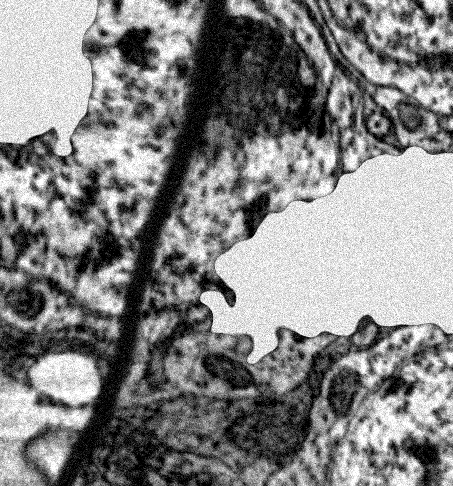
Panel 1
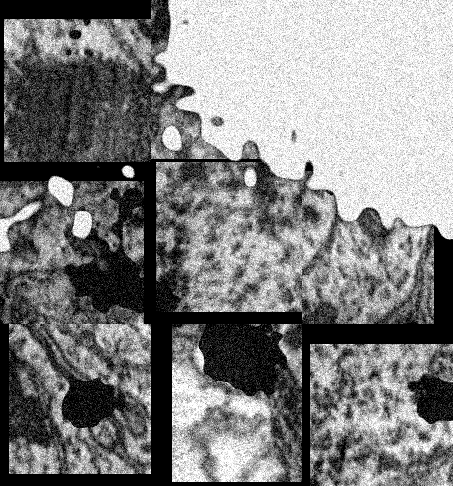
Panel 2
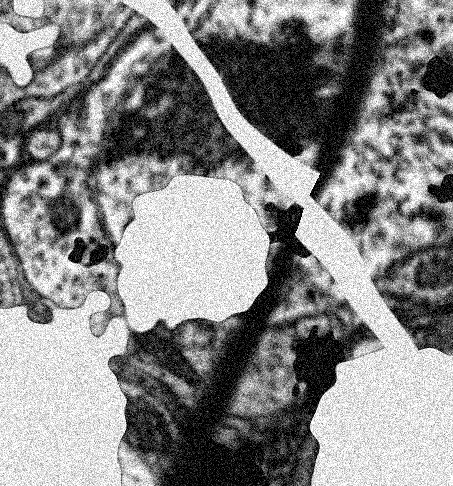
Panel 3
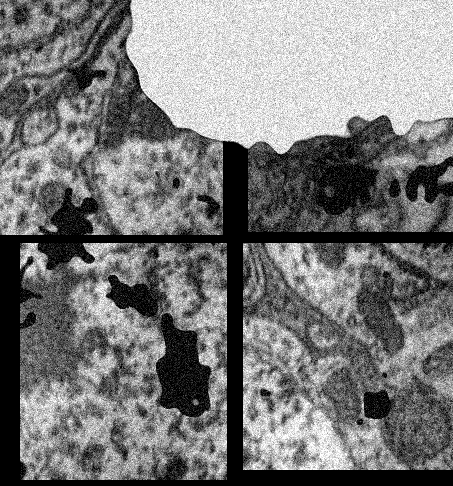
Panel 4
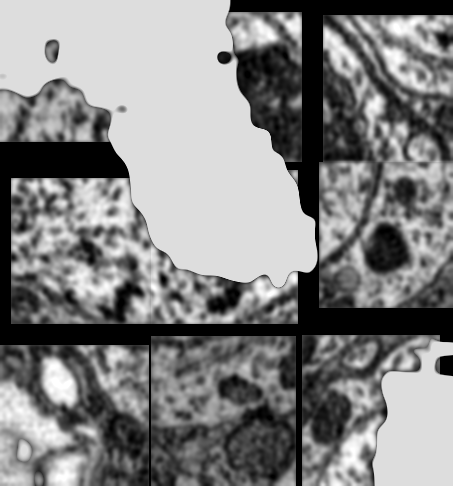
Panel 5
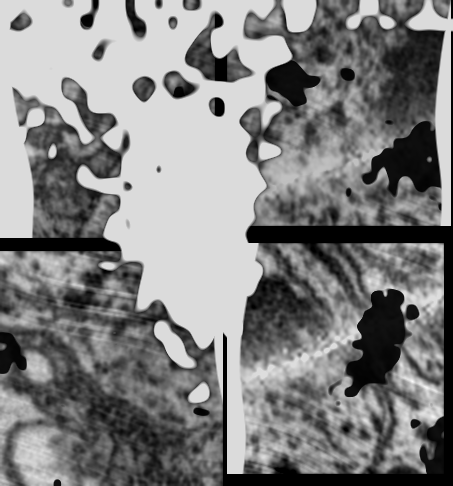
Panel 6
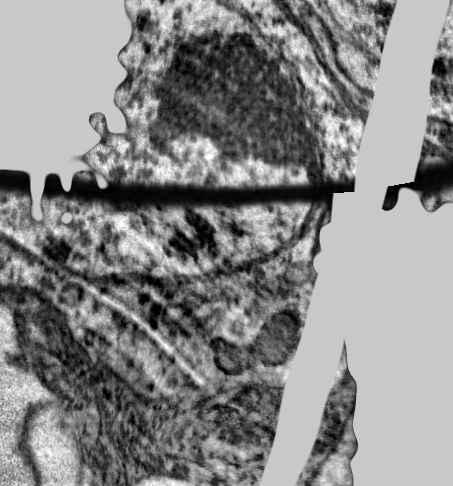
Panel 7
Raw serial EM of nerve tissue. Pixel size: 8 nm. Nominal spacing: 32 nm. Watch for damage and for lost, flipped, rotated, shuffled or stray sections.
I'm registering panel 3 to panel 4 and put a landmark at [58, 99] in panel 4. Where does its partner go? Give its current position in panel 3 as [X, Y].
[60, 118]

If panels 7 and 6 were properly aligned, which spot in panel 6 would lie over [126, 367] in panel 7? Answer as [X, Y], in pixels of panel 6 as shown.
[148, 403]

